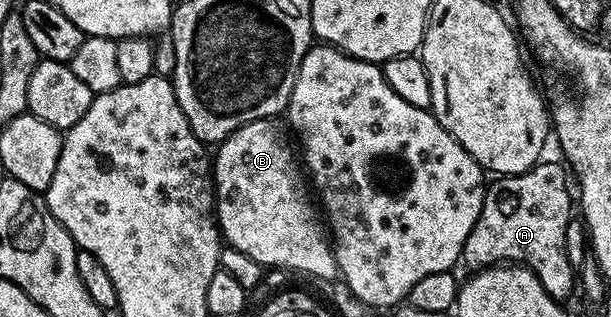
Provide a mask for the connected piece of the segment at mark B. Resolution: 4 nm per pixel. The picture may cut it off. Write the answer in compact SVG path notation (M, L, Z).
M268 117L256 119L232 131L232 135L228 135L217 146L218 154L215 152L212 157L212 176L216 190L216 224L226 245L236 247L236 251L244 251L244 255L252 255L252 259L256 259L256 263L263 267L275 265L278 269L295 269L298 273L311 273L314 277L337 278L338 264L328 240L327 230L323 222L322 225L318 222L319 210L308 192L303 174L294 173L296 153L295 150L294 153L290 150L291 138L287 130L282 130L278 123L277 120Z

